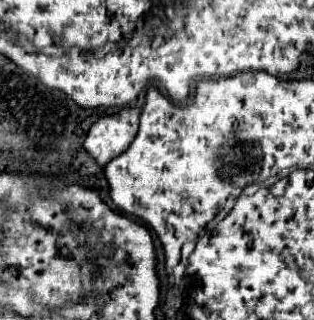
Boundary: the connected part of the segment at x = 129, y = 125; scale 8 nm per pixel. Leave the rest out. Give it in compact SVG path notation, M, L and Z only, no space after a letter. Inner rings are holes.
M122 108L118 114L102 116L88 132L84 148L96 158L100 166L106 166L112 158L122 154L138 132L140 108Z

